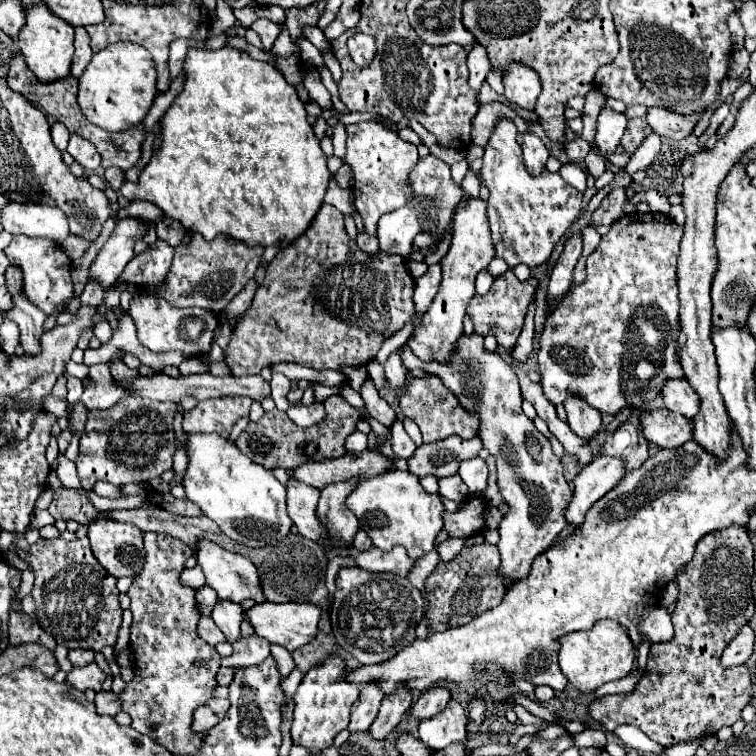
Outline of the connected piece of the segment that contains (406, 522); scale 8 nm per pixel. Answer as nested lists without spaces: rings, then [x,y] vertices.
[[[391,470],[389,474],[381,474],[381,478],[359,482],[347,496],[347,508],[357,516],[359,528],[369,534],[373,546],[379,550],[391,550],[401,544],[413,560],[435,548],[435,538],[443,528],[441,516],[445,512],[439,494],[427,494],[415,474],[401,470]]]

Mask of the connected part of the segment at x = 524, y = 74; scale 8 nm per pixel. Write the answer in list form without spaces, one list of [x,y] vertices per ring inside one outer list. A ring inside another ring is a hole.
[[[511,62],[503,74],[505,96],[527,110],[533,110],[537,96],[541,92],[539,74],[523,62]]]

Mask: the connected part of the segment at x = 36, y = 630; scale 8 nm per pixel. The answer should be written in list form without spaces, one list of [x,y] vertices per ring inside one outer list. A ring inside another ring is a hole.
[[[13,600],[11,606],[11,620],[9,620],[9,644],[19,646],[19,644],[29,644],[29,642],[37,642],[41,646],[49,646],[53,648],[53,638],[41,628],[41,626],[25,626],[25,622],[19,618],[19,614],[15,614],[17,602]]]

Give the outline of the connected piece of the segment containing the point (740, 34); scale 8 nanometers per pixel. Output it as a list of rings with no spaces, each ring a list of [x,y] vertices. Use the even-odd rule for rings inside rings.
[[[735,12],[727,18],[727,26],[729,26],[731,34],[733,34],[733,50],[737,52],[737,50],[741,50],[741,48],[743,48],[745,30],[743,30],[743,26],[741,26],[741,22],[739,22],[739,16],[737,16]]]

